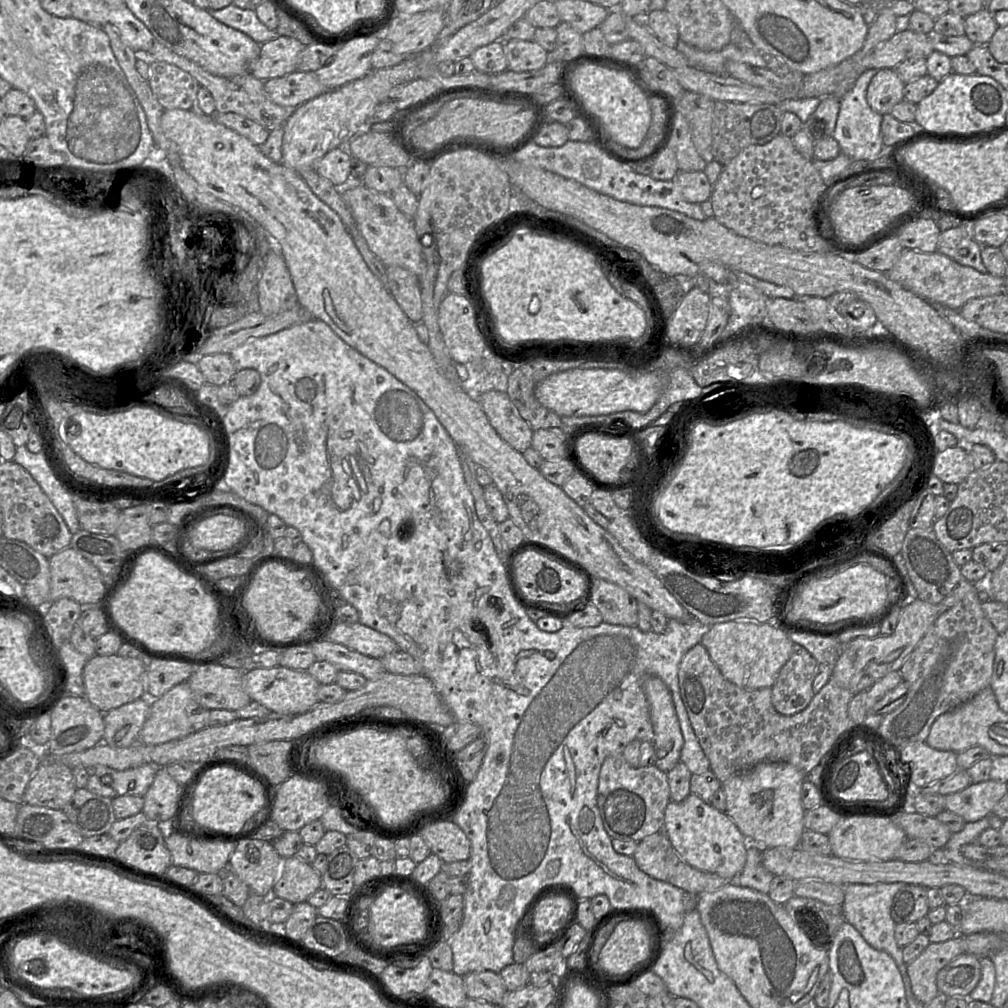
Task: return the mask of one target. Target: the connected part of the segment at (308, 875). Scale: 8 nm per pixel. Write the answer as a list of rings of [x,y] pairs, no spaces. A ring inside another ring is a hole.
[[[292,856],[283,859],[272,895],[297,904],[307,901],[321,887],[321,875],[312,865]]]

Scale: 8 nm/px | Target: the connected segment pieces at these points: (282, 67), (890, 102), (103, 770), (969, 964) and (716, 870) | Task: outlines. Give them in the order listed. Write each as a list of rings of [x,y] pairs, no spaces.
[[[276,36],[261,44],[258,58],[250,63],[250,73],[262,81],[293,73],[298,69],[298,55],[304,47],[294,38]]]
[[[878,69],[866,91],[868,105],[880,115],[890,114],[892,108],[903,100],[905,84],[894,69]]]
[[[143,764],[136,768],[118,771],[107,766],[97,765],[87,770],[90,771],[90,774],[96,775],[104,785],[110,786],[117,796],[143,797],[153,783],[156,768],[154,765]]]
[[[963,953],[938,972],[936,983],[943,998],[965,997],[974,990],[980,978],[980,959]]]
[[[690,793],[681,802],[671,800],[662,830],[680,857],[690,866],[725,879],[738,876],[745,867],[748,842],[729,816]]]

